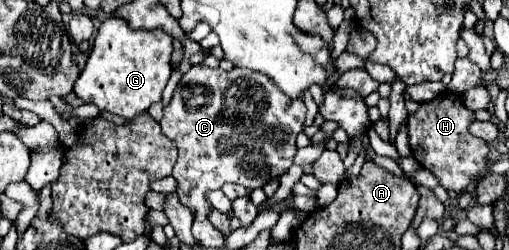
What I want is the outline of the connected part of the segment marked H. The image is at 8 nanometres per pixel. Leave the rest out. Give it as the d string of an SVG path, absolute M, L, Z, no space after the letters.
M444 91L432 101L420 103L418 111L408 113L408 135L410 135L410 149L414 159L428 171L432 171L444 189L452 189L462 193L472 181L478 179L482 171L488 169L488 153L490 145L484 139L476 139L468 127L474 123L474 111L464 105L462 97Z

